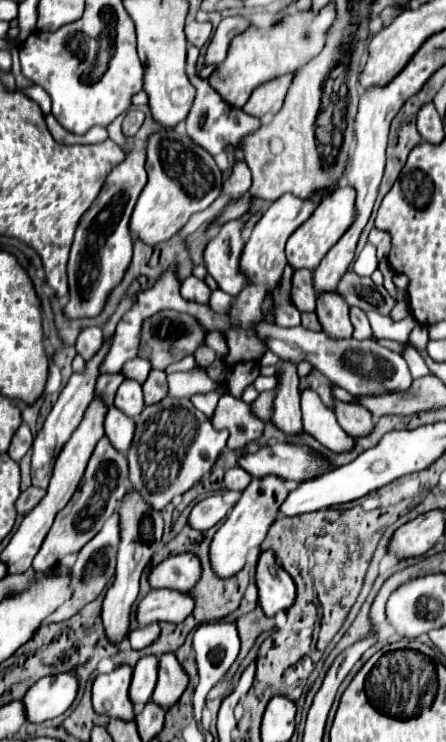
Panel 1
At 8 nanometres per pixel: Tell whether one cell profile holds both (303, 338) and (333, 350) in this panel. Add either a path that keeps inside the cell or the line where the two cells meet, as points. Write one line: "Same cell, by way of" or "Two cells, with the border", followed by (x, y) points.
Same cell, by way of (313, 337)

